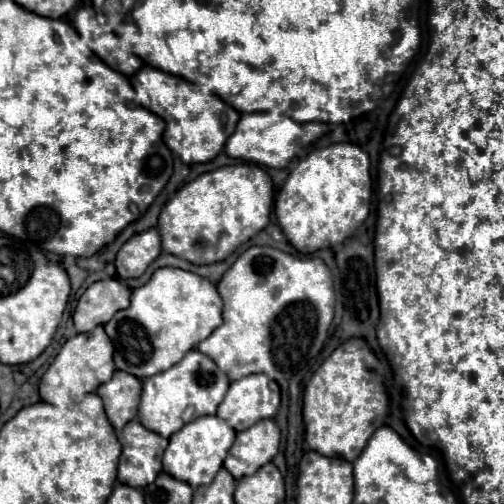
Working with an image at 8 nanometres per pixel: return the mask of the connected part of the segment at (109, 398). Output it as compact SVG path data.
M116 371L108 383L98 387L98 395L104 401L106 415L116 431L120 431L130 419L136 417L140 391L140 379L126 371Z

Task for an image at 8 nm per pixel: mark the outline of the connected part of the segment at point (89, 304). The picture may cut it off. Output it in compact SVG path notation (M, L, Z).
M104 279L92 283L78 299L74 311L74 325L78 333L88 333L96 325L108 323L116 311L130 305L130 289L118 279Z

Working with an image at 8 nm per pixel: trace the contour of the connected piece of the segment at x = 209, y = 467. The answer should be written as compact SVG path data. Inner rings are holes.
M216 415L198 417L190 423L186 423L186 427L182 427L180 431L176 431L170 437L170 445L166 447L164 457L162 457L164 471L168 475L174 475L174 479L178 479L178 481L190 483L192 487L208 485L208 483L212 483L214 475L220 471L220 467L228 455L228 449L234 443L234 437L236 437L236 431L224 419L218 419Z

